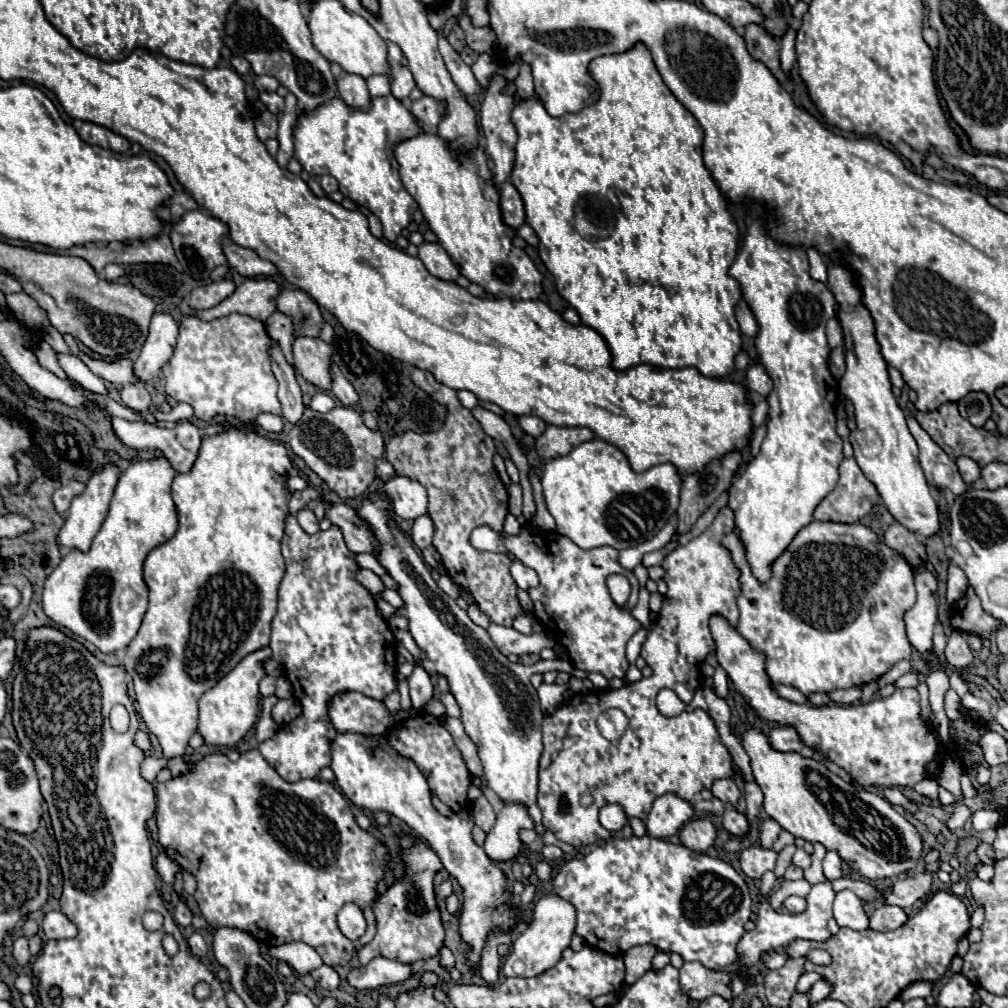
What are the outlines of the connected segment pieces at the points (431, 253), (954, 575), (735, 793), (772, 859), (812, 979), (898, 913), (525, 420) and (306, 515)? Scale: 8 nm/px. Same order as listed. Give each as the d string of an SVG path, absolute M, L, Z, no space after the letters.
M424 242L418 248L418 258L424 262L424 266L428 268L430 274L442 278L442 280L450 280L454 282L460 276L460 268L458 264L448 256L448 252L436 244L436 242Z
M950 564L948 568L948 590L946 590L946 598L950 604L954 604L960 596L964 596L968 588L968 578L964 574L962 568L958 568L956 564Z
M732 778L716 780L714 786L712 786L712 794L714 794L718 800L722 800L722 802L726 802L726 804L732 804L732 806L734 806L734 804L740 800L740 796L742 796L740 788L736 786L736 782L734 782Z
M748 846L740 852L740 866L748 878L754 880L756 886L760 886L760 878L764 872L774 870L776 866L776 852L766 850L760 846Z
M807 972L802 976L796 986L796 991L799 993L808 993L812 986L822 979L822 976L816 972Z
M878 906L874 914L870 916L870 928L886 932L886 930L896 930L908 920L906 912L900 906Z
M520 416L520 426L522 426L522 430L526 434L538 438L544 432L546 422L542 418L538 418L538 416Z
M304 506L304 508L298 512L298 522L300 522L300 526L302 526L308 534L314 534L314 532L320 530L320 528L318 528L318 518L316 518L316 514L314 514L308 506Z

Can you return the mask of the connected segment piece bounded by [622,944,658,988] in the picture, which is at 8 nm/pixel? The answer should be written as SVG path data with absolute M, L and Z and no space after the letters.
M642 944L642 946L634 946L624 954L624 962L626 962L626 978L622 988L628 988L628 984L634 984L640 976L644 976L644 972L650 970L650 962L654 958L658 950L652 944Z

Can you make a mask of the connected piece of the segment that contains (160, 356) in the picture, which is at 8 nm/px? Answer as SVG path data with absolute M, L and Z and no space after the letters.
M154 312L150 320L150 332L142 346L138 360L134 362L140 382L150 384L158 378L162 366L170 360L178 338L178 324L168 312Z

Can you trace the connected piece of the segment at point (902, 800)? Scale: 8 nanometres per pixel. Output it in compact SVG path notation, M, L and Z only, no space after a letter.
M884 788L884 798L890 802L890 804L900 804L900 806L904 806L908 812L918 812L918 806L916 804L912 804L898 788Z

